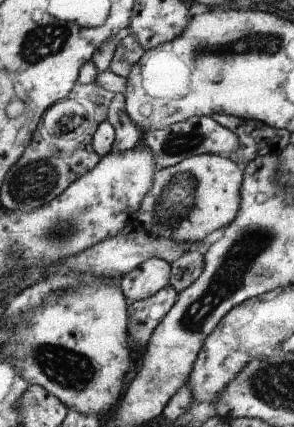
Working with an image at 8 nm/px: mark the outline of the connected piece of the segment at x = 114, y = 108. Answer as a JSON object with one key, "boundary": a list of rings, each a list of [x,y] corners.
{"boundary":[[[116,93],[115,100],[111,103],[109,121],[117,132],[114,152],[125,152],[142,144],[143,132],[133,124],[127,112],[126,93]]]}

